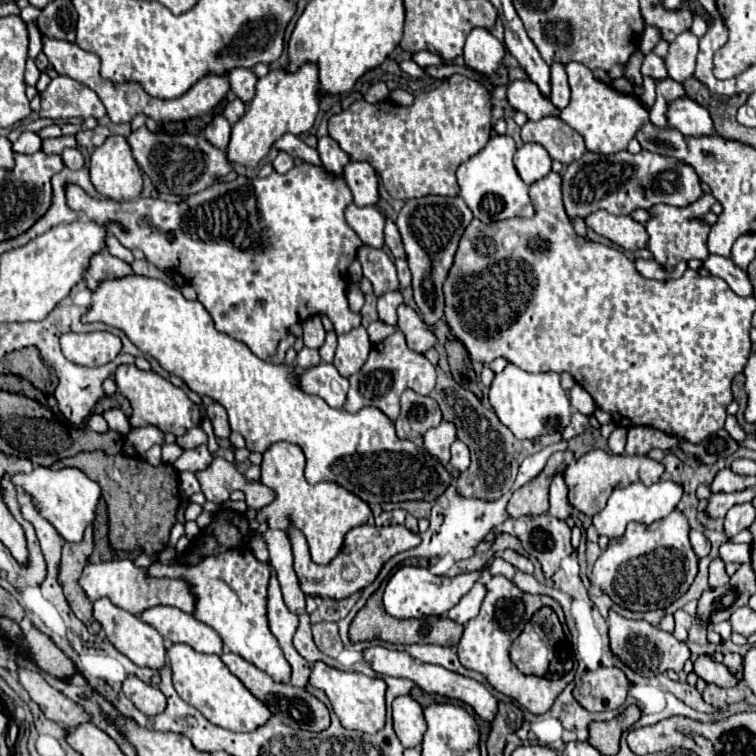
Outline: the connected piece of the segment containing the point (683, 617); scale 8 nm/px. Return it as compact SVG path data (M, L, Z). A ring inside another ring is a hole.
M677 611L675 613L675 631L673 631L673 635L681 641L687 641L687 629L691 627L691 623L693 623L691 615L687 615L685 611Z

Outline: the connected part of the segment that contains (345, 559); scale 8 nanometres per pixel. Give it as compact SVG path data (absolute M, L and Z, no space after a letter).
M289 523L289 527L287 527L287 537L293 547L295 571L297 571L303 593L313 595L313 597L329 597L329 599L345 599L345 597L365 589L367 585L371 585L375 581L375 577L379 575L379 571L391 557L395 557L397 553L409 551L421 543L419 535L407 531L403 525L389 525L389 527L359 525L359 527L353 527L345 535L343 547L333 561L329 561L327 565L317 565L311 561L305 535L293 523Z

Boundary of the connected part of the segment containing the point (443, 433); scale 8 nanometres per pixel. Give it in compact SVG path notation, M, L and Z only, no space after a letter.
M443 421L441 425L429 429L425 435L425 449L435 457L439 459L443 465L449 463L449 447L451 443L457 439L457 429L451 421Z

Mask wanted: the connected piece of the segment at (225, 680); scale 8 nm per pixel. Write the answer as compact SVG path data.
M177 643L167 651L167 659L173 669L173 685L179 697L195 709L199 709L211 723L229 731L251 733L271 719L269 707L263 701L259 701L249 689L245 689L245 685L221 661L221 657L205 655L191 649L189 645Z

